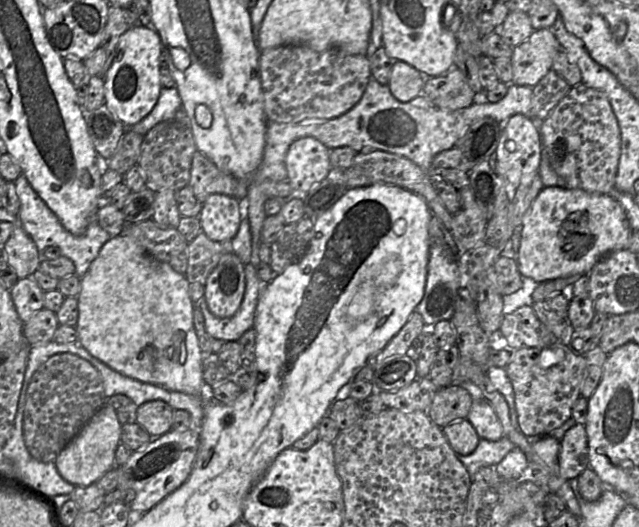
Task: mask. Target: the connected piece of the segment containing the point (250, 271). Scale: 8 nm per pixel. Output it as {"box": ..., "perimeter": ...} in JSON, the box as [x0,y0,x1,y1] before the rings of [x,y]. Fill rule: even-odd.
{"box":[195,263,262,342],"perimeter":[[[250,263],[245,266],[245,294],[238,311],[230,318],[218,318],[208,308],[206,299],[200,298],[195,303],[204,316],[207,335],[224,342],[238,341],[242,335],[254,327],[255,312],[262,282],[259,280],[256,268]]]}

